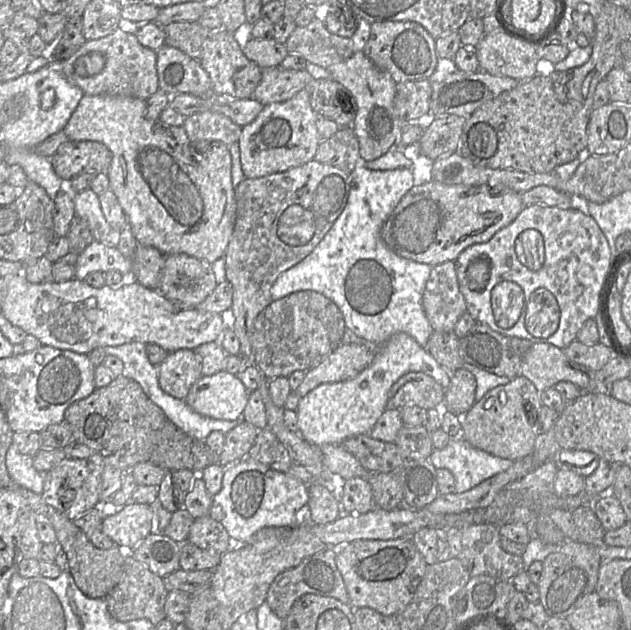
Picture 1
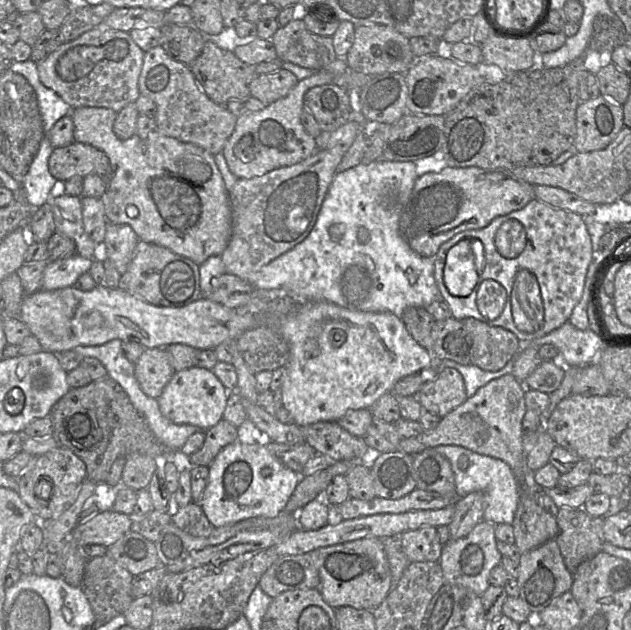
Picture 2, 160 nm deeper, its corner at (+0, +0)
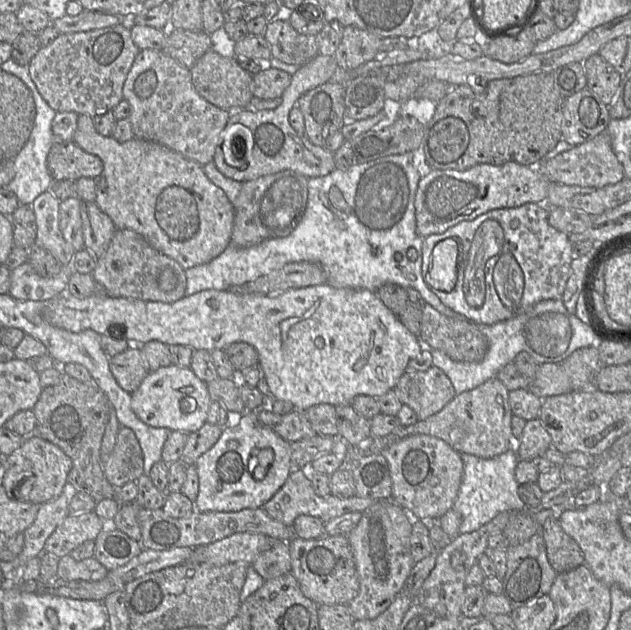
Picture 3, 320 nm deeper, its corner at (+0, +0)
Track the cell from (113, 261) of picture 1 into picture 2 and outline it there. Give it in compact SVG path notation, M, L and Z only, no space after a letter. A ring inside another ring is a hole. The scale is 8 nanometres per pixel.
M73 255L64 260L49 261L44 269L40 290L58 290L72 287L84 273L89 273L93 260Z

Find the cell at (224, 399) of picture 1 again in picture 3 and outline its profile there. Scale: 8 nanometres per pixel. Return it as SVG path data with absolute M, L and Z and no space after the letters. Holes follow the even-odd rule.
M169 365L149 371L140 386L131 394L131 408L144 423L171 431L194 432L206 423L211 399L207 384L189 367Z

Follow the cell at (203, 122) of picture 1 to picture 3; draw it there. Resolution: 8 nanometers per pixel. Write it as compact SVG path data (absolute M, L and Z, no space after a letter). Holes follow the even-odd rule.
M162 50L139 51L124 82L123 98L130 104L129 120L133 138L161 144L200 165L213 160L220 134L228 122L230 112L211 104L199 95L192 84L190 70Z

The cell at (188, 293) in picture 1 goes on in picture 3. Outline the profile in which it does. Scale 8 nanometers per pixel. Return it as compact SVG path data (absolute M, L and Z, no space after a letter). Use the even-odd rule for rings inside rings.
M133 230L115 231L106 251L96 259L91 275L105 289L106 294L112 297L169 303L185 296L186 275L182 266L159 252Z

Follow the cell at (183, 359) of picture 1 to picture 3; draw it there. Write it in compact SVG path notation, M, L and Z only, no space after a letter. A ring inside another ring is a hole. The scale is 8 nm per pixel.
M131 345L123 352L110 357L109 367L119 386L129 393L134 392L149 373L137 345Z

